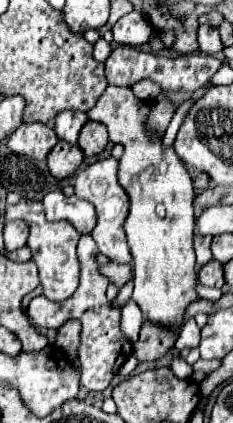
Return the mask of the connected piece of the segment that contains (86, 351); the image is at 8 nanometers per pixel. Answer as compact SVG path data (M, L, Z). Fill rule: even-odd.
M83 234L79 240L79 248L77 248L77 256L81 266L81 275L79 288L75 290L75 294L63 302L51 302L45 298L45 294L35 296L27 308L29 318L33 320L33 324L43 326L43 328L53 328L57 330L67 318L77 318L83 324L83 332L81 332L81 348L79 348L79 358L81 358L81 384L89 390L89 392L103 392L111 378L119 372L121 364L127 360L127 356L131 354L131 342L127 342L119 330L119 310L113 310L109 306L109 300L105 296L107 290L107 278L101 276L99 272L99 262L97 262L97 244L91 238L91 234Z

